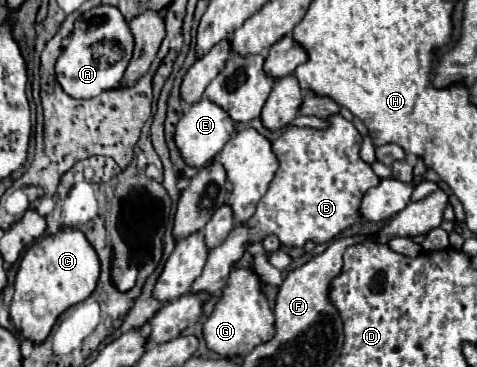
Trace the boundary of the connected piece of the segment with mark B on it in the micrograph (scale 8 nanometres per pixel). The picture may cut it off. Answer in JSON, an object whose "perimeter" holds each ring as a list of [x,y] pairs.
{"perimeter":[[[335,114],[329,116],[329,124],[327,130],[287,128],[271,142],[279,170],[267,194],[259,200],[257,212],[247,222],[249,226],[233,228],[227,240],[209,252],[201,276],[191,286],[191,294],[205,292],[209,296],[221,296],[233,264],[243,256],[249,242],[261,242],[267,234],[275,234],[285,246],[303,246],[307,240],[329,242],[361,218],[361,200],[369,188],[379,184],[379,178],[359,158],[361,134],[353,122]]]}

